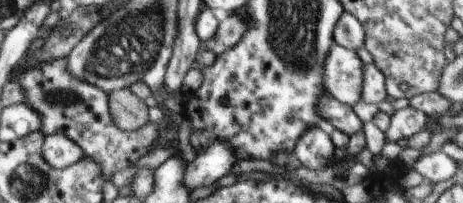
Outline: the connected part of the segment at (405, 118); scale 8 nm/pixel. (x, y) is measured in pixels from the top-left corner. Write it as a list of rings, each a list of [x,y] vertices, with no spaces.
[[[412,106],[396,110],[385,132],[385,141],[396,142],[398,139],[410,139],[412,135],[422,131],[428,121],[429,116]]]

